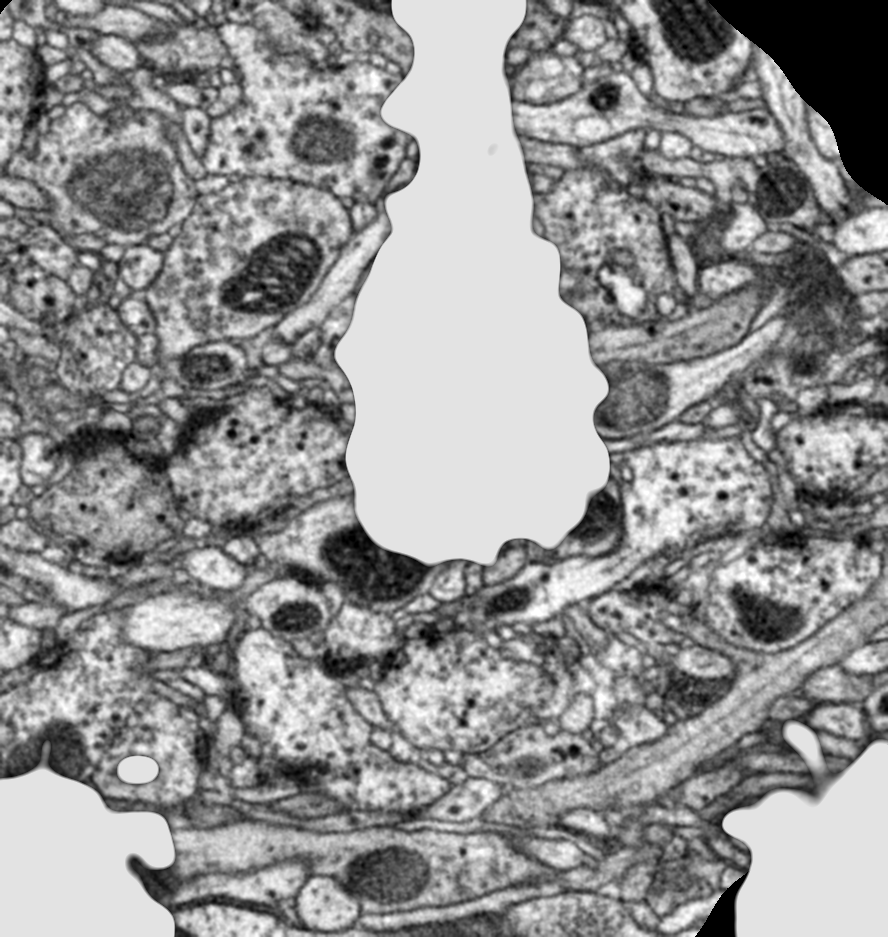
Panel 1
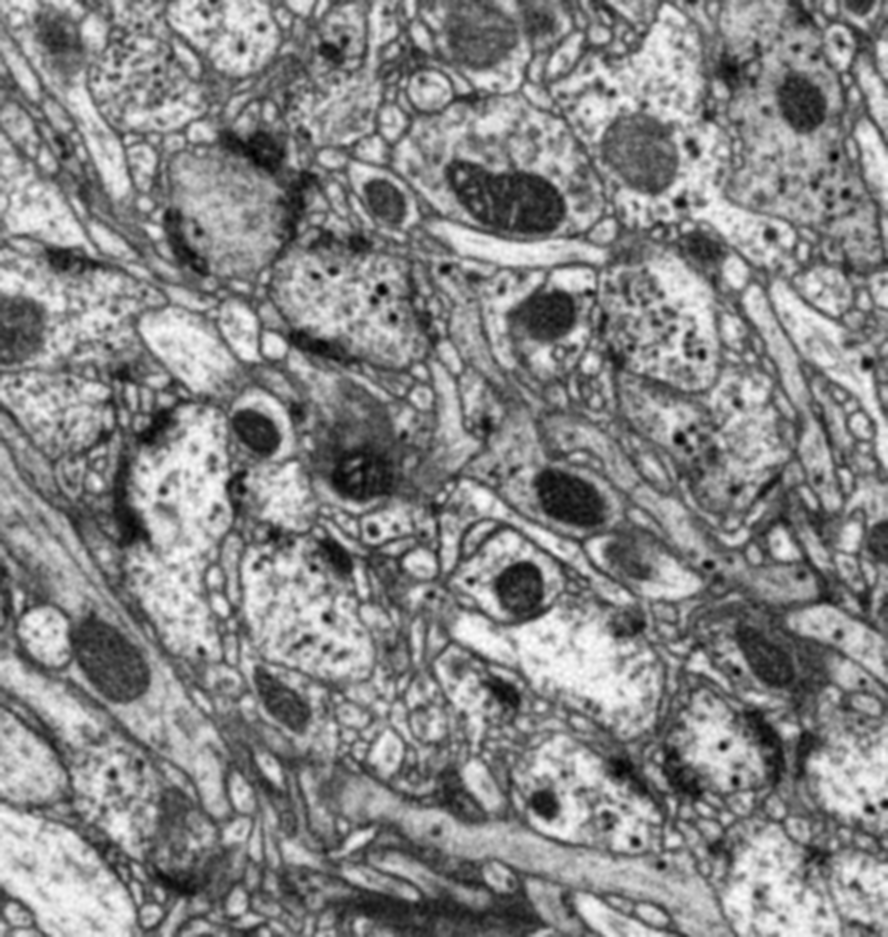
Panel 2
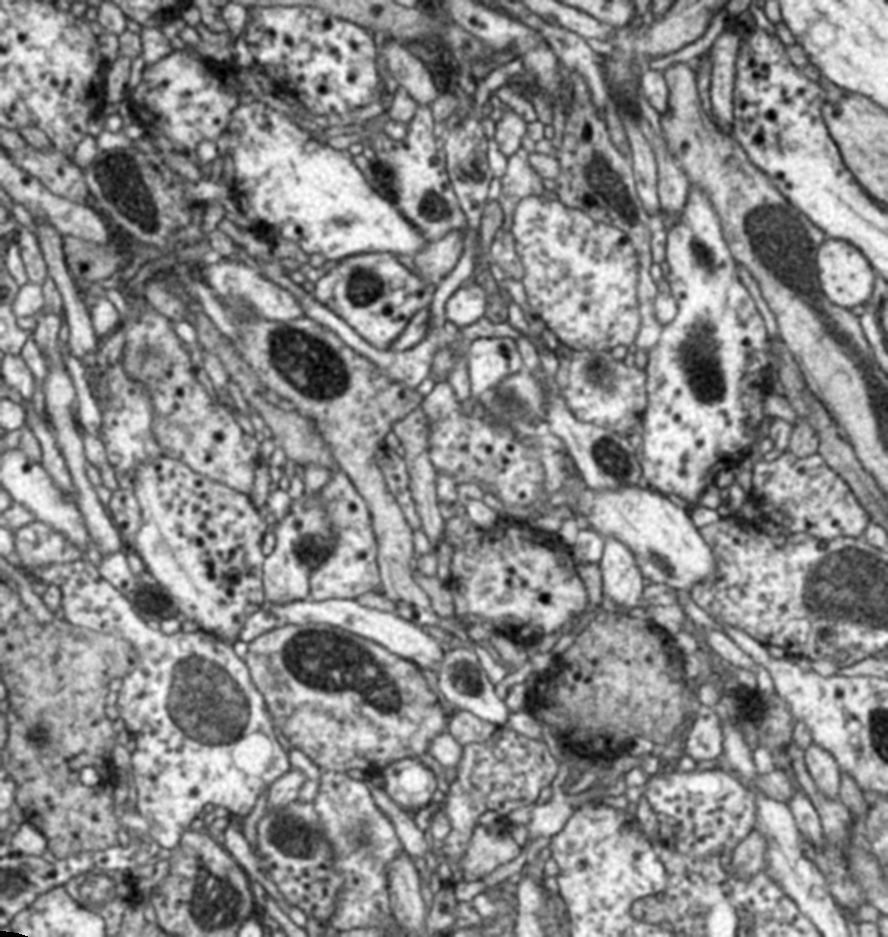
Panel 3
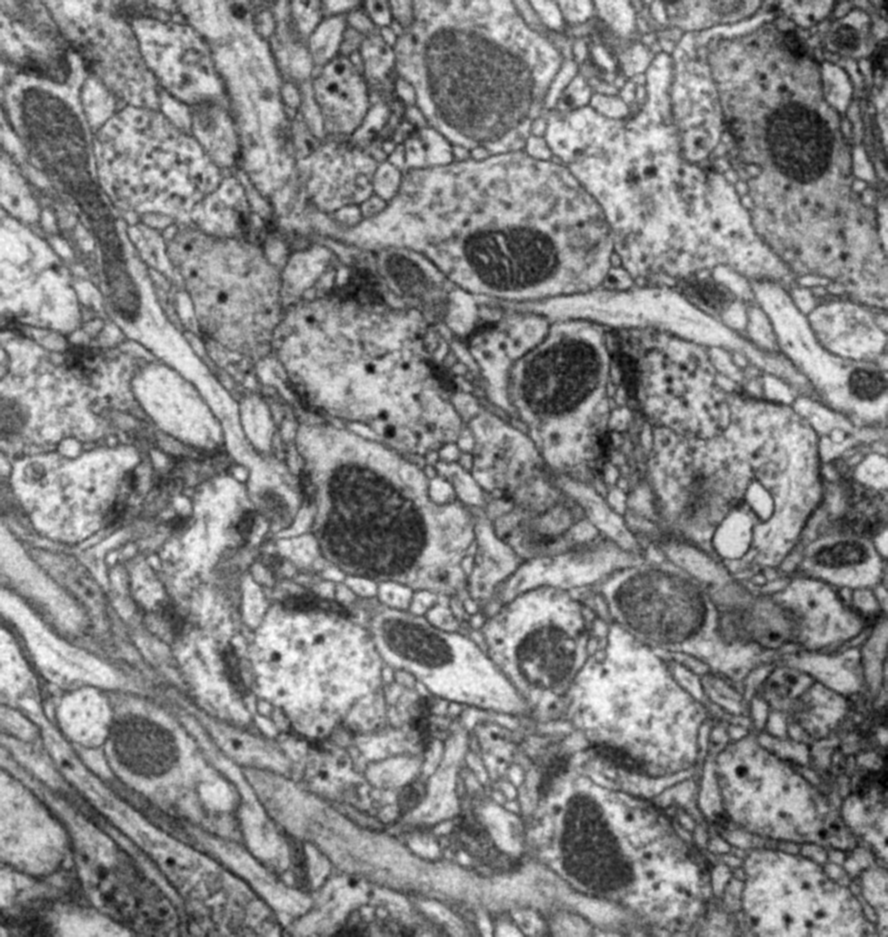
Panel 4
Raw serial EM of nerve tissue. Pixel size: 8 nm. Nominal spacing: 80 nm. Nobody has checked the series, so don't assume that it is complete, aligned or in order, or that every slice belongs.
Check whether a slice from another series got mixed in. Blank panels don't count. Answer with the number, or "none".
none

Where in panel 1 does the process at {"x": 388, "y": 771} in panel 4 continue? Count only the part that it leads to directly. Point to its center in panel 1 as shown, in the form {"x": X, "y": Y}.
{"x": 576, "y": 718}

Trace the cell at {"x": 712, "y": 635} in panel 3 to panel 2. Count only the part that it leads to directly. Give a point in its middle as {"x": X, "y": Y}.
{"x": 110, "y": 243}

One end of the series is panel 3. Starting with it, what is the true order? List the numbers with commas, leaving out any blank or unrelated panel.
3, 2, 1, 4

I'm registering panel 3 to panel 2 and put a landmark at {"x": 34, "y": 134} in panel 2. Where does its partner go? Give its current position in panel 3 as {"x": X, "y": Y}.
{"x": 809, "y": 775}

